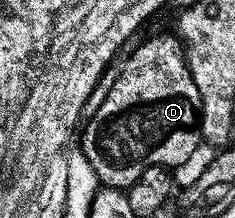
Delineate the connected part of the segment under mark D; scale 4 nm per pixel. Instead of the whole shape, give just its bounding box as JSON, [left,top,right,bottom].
[80,35,203,190]

